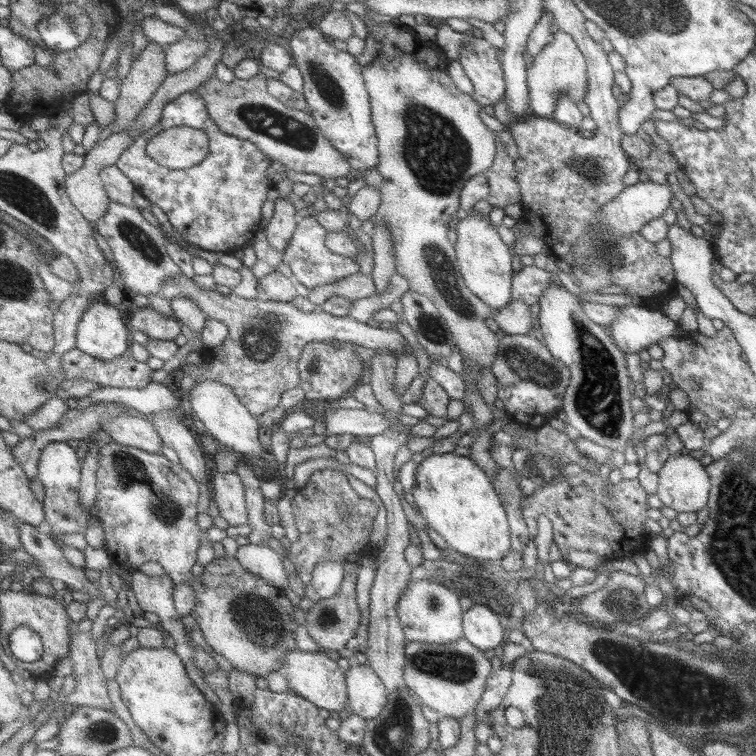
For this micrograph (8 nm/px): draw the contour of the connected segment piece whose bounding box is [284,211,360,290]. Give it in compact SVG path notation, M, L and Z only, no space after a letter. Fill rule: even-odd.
M314 211L305 212L299 218L299 227L291 245L284 252L285 262L291 267L293 278L309 290L336 284L360 272L360 264L354 258L342 256L329 248L328 235L329 229L316 218Z

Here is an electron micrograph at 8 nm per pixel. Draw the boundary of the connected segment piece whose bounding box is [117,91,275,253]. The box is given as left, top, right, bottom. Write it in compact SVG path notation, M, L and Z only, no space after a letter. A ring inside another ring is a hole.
M189 92L179 96L176 100L165 106L163 117L158 126L150 132L145 132L130 146L129 151L124 152L117 164L135 183L138 190L152 203L166 212L171 224L185 239L210 252L233 253L238 249L248 247L257 238L259 223L262 220L262 208L268 202L270 190L275 188L274 183L268 178L268 168L272 166L273 159L268 157L253 141L242 140L238 136L230 136L222 132L222 128L210 114L209 104L198 92ZM176 126L188 126L208 133L211 141L210 155L202 164L187 168L186 170L174 170L162 166L148 153L150 142L168 128Z

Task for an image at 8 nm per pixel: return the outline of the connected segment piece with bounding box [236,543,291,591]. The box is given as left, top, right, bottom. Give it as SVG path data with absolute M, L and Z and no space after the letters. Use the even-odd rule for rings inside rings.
M249 544L240 546L236 559L250 572L264 577L276 588L288 590L290 588L290 574L284 566L284 555L272 550L268 545Z

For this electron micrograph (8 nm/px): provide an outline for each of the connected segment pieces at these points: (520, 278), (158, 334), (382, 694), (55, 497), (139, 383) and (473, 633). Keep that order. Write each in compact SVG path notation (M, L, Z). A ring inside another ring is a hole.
M534 264L522 267L518 273L512 276L512 300L520 299L526 301L529 306L540 300L544 289L555 283L555 275L538 268Z
M151 306L139 309L129 323L132 331L140 330L154 340L174 341L182 334L182 323Z
M370 664L352 666L348 670L349 706L366 720L378 718L390 702L391 692Z
M66 441L49 444L41 456L39 480L46 490L44 498L46 527L53 536L60 539L65 534L82 534L88 530L92 518L86 509L85 498L81 492L83 464L78 450Z
M78 347L66 353L61 360L65 380L86 378L112 388L146 388L152 382L152 368L131 356L116 360L100 360L86 354Z
M475 604L466 610L464 626L464 638L481 651L507 642L507 629L502 627L498 615L488 606Z

